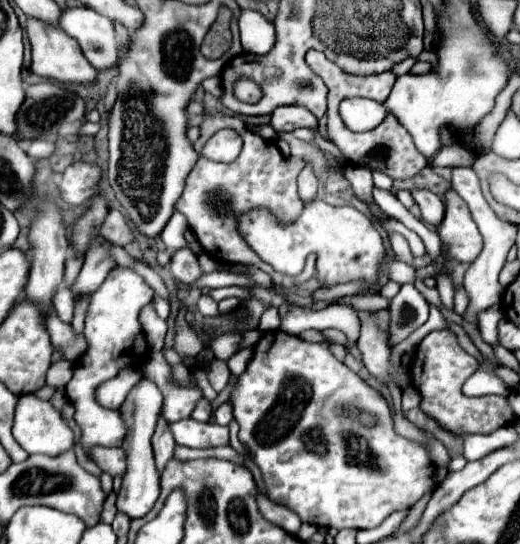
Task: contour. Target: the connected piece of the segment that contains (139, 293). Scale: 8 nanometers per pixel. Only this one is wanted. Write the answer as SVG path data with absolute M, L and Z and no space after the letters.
M115 267L103 285L91 295L91 305L85 319L85 337L89 343L89 351L85 351L79 361L75 361L73 379L67 383L65 393L67 399L75 407L75 423L81 429L81 447L89 455L89 451L97 445L101 447L121 447L123 439L127 435L127 427L121 415L121 409L107 409L97 403L95 389L113 379L121 369L125 367L141 367L141 363L147 359L147 339L143 333L143 327L139 323L139 311L153 299L153 289L131 269Z

